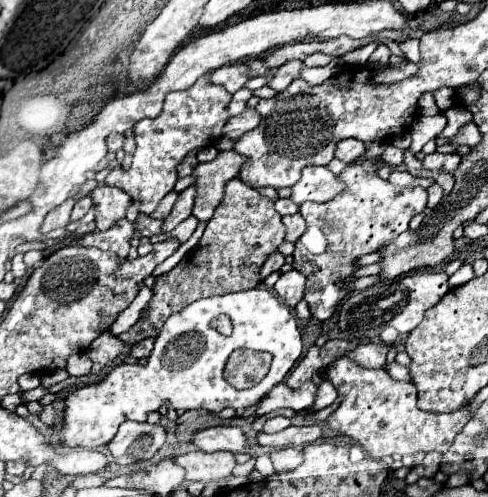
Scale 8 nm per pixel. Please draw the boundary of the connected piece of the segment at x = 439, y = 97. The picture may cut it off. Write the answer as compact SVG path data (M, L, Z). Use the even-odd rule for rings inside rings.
M450 87L436 89L434 99L436 99L436 105L440 107L440 111L446 111L448 107L454 105L454 89L450 89Z

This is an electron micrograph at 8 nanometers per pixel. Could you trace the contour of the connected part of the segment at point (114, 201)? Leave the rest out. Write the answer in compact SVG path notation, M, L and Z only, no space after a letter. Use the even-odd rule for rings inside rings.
M108 185L96 187L92 191L92 199L96 207L96 225L102 231L124 219L128 207L132 205L132 199L126 191Z

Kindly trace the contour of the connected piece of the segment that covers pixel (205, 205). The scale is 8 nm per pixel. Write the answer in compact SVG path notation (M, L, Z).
M220 151L214 161L200 163L194 169L198 195L196 195L192 215L198 221L208 223L212 219L214 209L224 199L224 185L240 173L240 167L246 161L248 161L248 157L240 155L236 151Z

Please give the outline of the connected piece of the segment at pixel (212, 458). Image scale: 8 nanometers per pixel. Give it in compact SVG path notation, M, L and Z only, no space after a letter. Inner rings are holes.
M190 451L186 455L174 457L174 463L186 469L188 481L220 481L226 479L236 461L232 453L218 451L218 453L202 453L202 451Z

